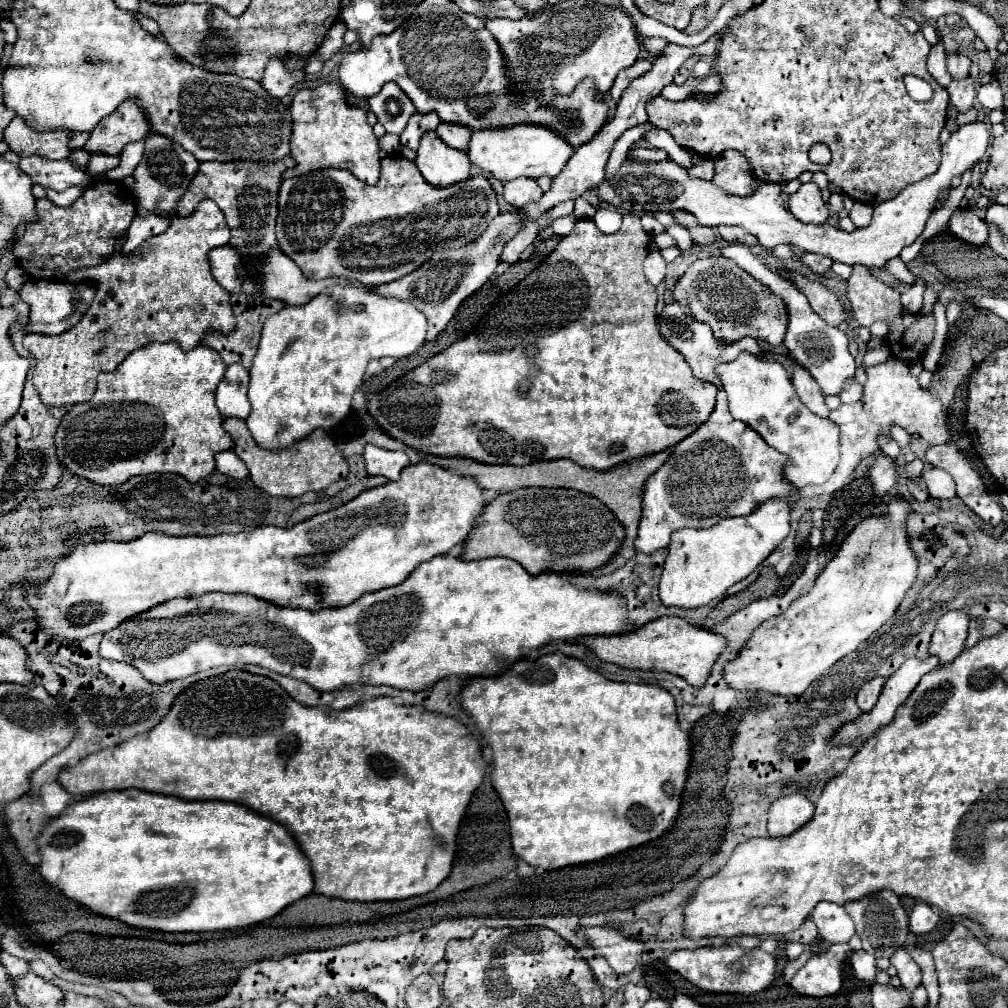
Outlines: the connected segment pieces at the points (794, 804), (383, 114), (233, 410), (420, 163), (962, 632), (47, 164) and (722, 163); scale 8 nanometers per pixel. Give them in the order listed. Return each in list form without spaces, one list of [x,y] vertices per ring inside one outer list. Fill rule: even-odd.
[[[802,794],[776,798],[768,816],[768,832],[772,838],[784,838],[806,826],[814,818],[814,804]]]
[[[396,82],[384,84],[376,96],[368,98],[368,104],[370,110],[378,116],[378,122],[386,128],[386,132],[392,134],[402,134],[408,118],[416,112],[412,100]]]
[[[230,364],[222,382],[216,388],[216,406],[224,418],[242,418],[250,414],[248,402],[248,370],[240,364]]]
[[[432,130],[420,138],[416,166],[434,186],[450,186],[470,176],[470,160],[466,152],[448,148]]]
[[[948,610],[938,618],[930,642],[930,654],[940,658],[940,664],[952,662],[962,650],[968,636],[970,616],[966,610]]]
[[[28,156],[20,158],[22,172],[26,172],[34,184],[40,184],[44,188],[54,188],[58,192],[78,186],[86,190],[90,186],[90,176],[86,170],[78,168],[72,160],[44,160],[40,156]]]
[[[726,150],[722,156],[714,160],[712,182],[724,192],[736,196],[752,196],[760,186],[760,182],[756,182],[756,178],[752,176],[752,168],[748,160],[744,162],[744,156],[732,150]]]

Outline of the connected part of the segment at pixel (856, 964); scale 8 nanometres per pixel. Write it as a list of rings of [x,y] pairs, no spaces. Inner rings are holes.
[[[852,950],[850,962],[854,968],[854,976],[866,984],[874,984],[876,974],[876,958],[864,950]]]

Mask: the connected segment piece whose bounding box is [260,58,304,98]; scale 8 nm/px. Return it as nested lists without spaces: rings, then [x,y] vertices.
[[[276,58],[276,60],[268,60],[266,64],[266,70],[264,70],[264,76],[260,80],[260,86],[270,94],[270,96],[276,96],[276,98],[284,98],[298,82],[304,80],[304,72],[296,72],[296,74],[290,74],[286,72],[286,68],[282,66],[282,62]]]

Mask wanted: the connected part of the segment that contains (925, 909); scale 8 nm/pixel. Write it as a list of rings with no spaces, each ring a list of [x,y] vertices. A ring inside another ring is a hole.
[[[916,902],[912,912],[910,912],[910,932],[914,934],[926,934],[930,932],[936,924],[938,924],[938,914],[934,912],[934,908],[926,902]]]

